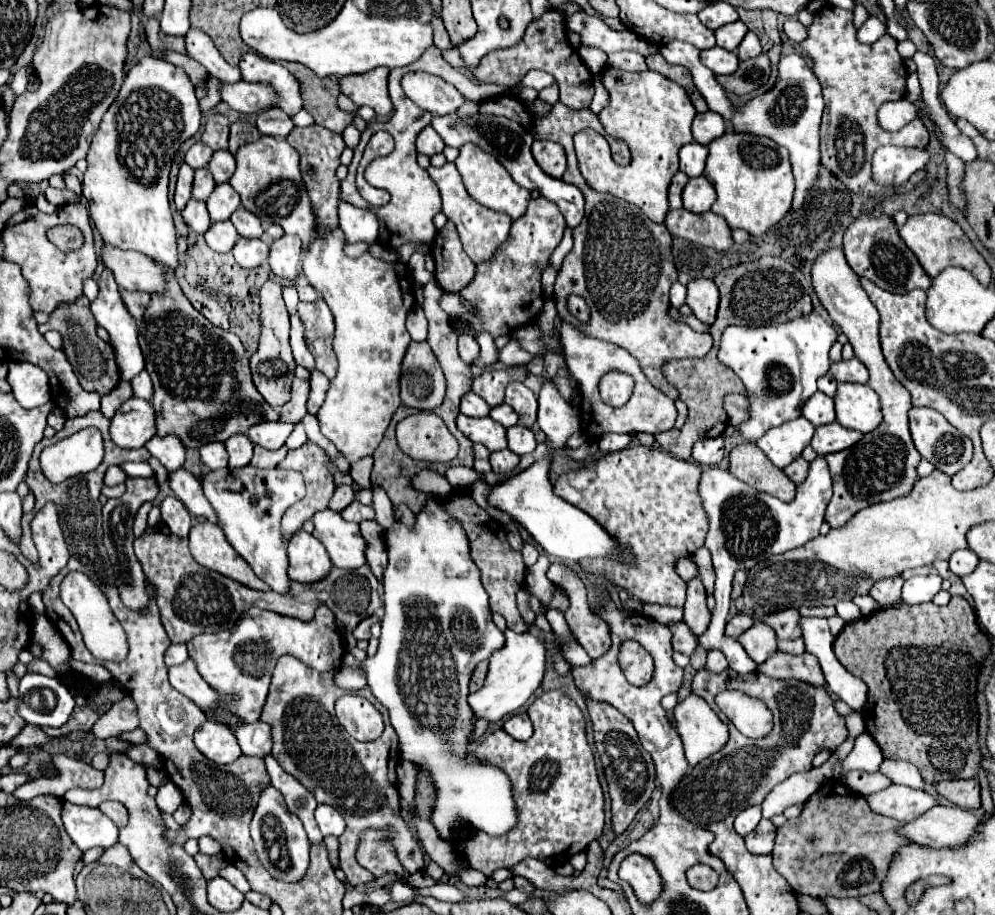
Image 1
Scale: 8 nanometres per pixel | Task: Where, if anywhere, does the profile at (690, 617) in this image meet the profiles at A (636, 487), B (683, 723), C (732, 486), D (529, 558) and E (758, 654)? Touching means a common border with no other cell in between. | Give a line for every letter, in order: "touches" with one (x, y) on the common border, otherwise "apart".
A: touches (685, 594)
B: apart
C: touches (708, 624)
D: apart
E: apart

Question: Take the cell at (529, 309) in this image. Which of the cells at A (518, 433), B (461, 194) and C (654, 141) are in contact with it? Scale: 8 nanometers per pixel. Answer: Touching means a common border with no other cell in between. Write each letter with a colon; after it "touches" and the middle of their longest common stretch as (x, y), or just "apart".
A: apart
B: touches (499, 246)
C: apart

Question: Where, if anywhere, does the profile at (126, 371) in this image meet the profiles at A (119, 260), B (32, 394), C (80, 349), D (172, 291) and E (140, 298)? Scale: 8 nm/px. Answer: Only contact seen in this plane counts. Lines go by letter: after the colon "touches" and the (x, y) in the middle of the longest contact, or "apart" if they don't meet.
A: touches (113, 276)
B: apart
C: touches (115, 360)
D: touches (140, 346)
E: touches (126, 306)

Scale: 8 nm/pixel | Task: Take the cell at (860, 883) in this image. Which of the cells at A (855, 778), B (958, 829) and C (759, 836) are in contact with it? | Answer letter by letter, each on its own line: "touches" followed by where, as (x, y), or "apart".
A: touches (853, 790)
B: touches (901, 834)
C: touches (774, 840)

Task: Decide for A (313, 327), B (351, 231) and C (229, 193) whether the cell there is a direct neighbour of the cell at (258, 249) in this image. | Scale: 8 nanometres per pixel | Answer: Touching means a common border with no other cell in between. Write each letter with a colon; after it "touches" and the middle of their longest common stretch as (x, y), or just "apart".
A: apart
B: apart
C: apart

